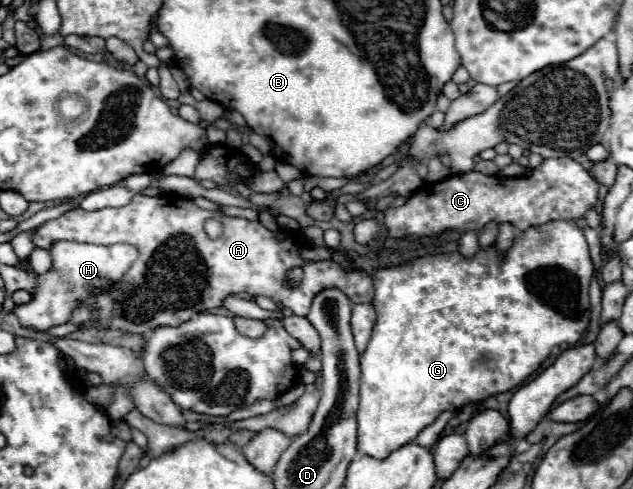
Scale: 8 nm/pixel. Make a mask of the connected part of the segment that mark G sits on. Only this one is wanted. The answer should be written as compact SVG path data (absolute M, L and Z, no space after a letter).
M572 221L530 227L516 237L504 263L498 261L492 247L488 251L480 249L472 259L452 253L376 271L372 305L376 307L378 319L368 347L360 355L358 451L374 459L386 459L392 451L412 443L442 411L458 411L468 403L510 391L540 369L552 347L580 343L592 315L588 297L592 277L594 263L588 243Z

